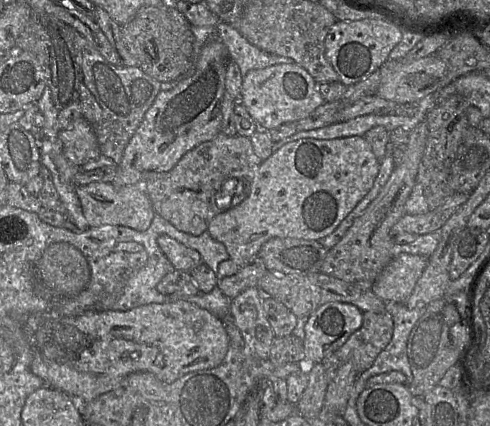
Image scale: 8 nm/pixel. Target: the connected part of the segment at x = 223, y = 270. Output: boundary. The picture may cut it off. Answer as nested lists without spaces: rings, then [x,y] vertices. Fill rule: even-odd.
[[[258,256],[245,265],[237,265],[228,259],[218,266],[216,287],[226,297],[233,299],[244,290],[257,287],[258,281],[266,273],[264,262]]]

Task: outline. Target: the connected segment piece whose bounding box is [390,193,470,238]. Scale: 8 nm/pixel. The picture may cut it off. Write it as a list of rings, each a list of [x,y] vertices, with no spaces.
[[[455,193],[434,210],[424,214],[404,214],[391,228],[390,235],[395,238],[402,233],[424,235],[439,230],[455,210],[468,199],[470,193]]]

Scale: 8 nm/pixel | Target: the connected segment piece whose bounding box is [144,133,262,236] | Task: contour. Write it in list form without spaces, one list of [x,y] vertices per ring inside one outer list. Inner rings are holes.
[[[219,133],[212,140],[187,152],[170,171],[146,178],[145,189],[155,214],[180,232],[200,236],[216,216],[246,199],[255,170],[261,162],[249,138]],[[224,194],[225,201],[219,198]]]

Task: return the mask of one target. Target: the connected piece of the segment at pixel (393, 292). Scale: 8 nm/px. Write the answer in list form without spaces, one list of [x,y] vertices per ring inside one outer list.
[[[401,252],[394,256],[372,285],[373,293],[385,303],[404,303],[428,265],[430,256]]]

